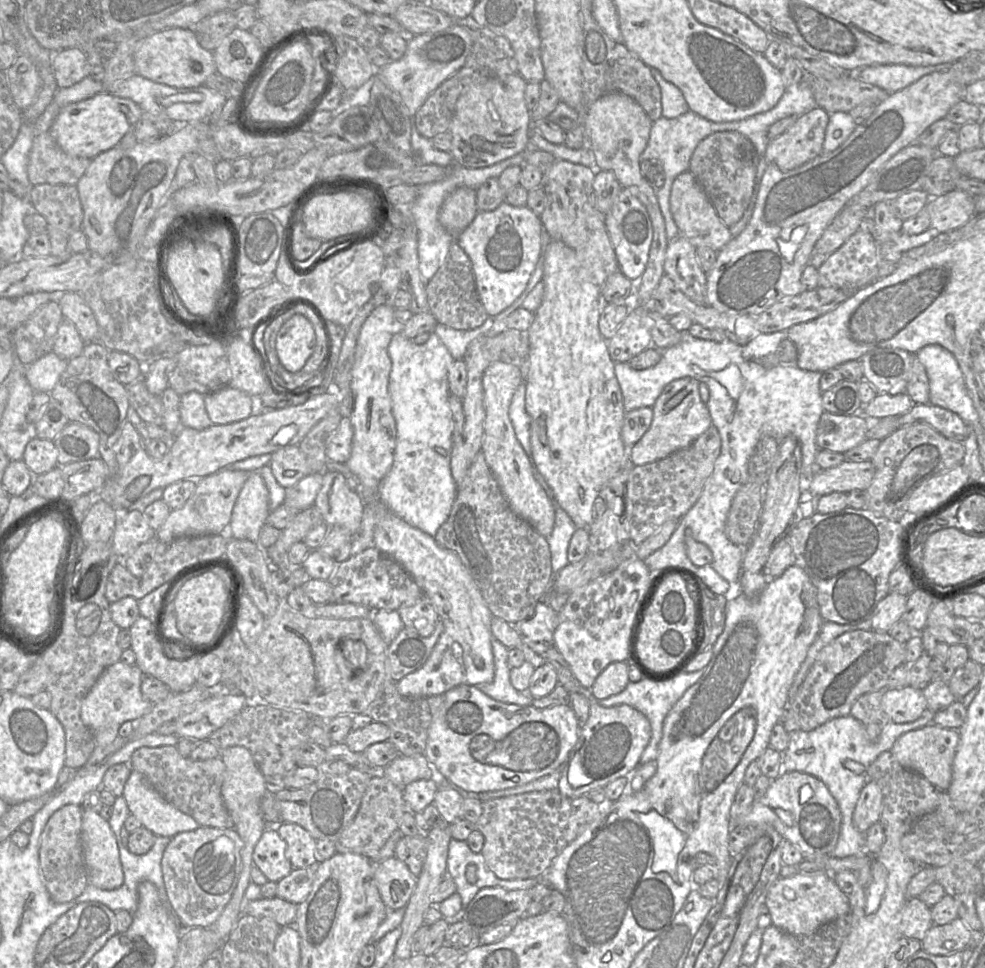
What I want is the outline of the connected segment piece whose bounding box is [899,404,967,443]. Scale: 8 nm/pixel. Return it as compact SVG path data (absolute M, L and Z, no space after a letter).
M913 404L912 408L907 413L899 416L899 427L913 423L927 423L946 438L962 443L967 436L967 424L959 415L933 404Z

